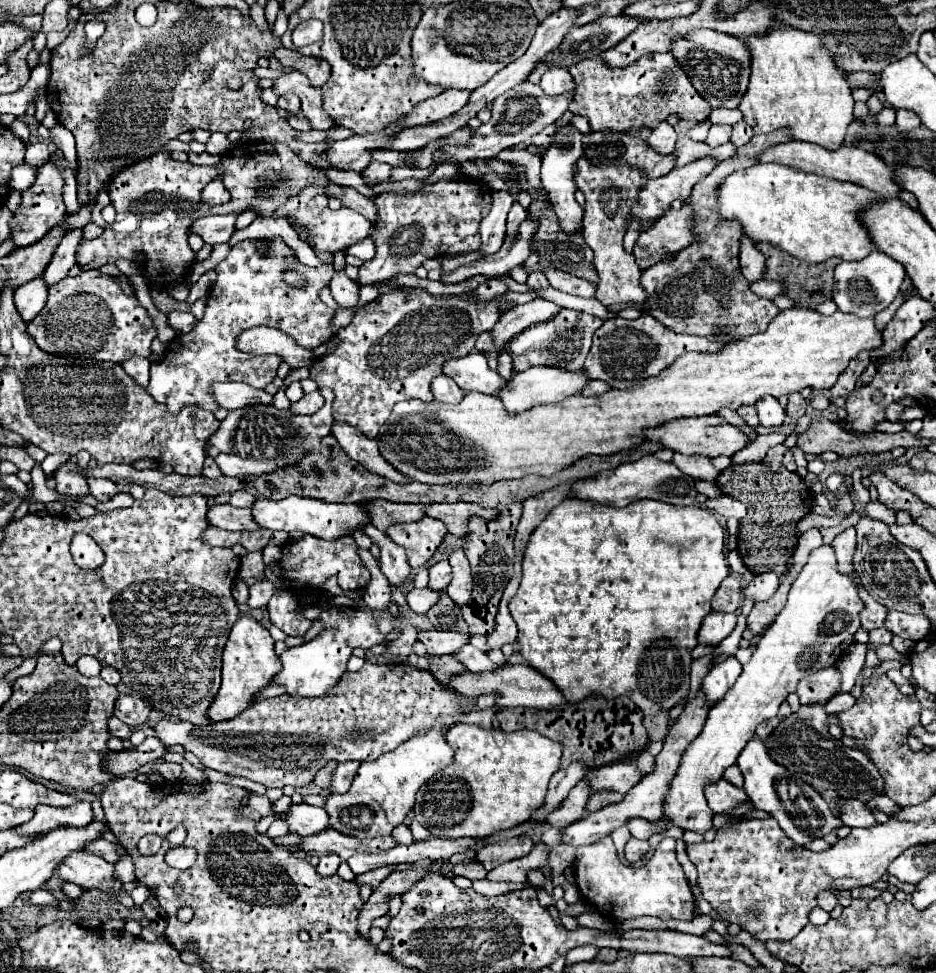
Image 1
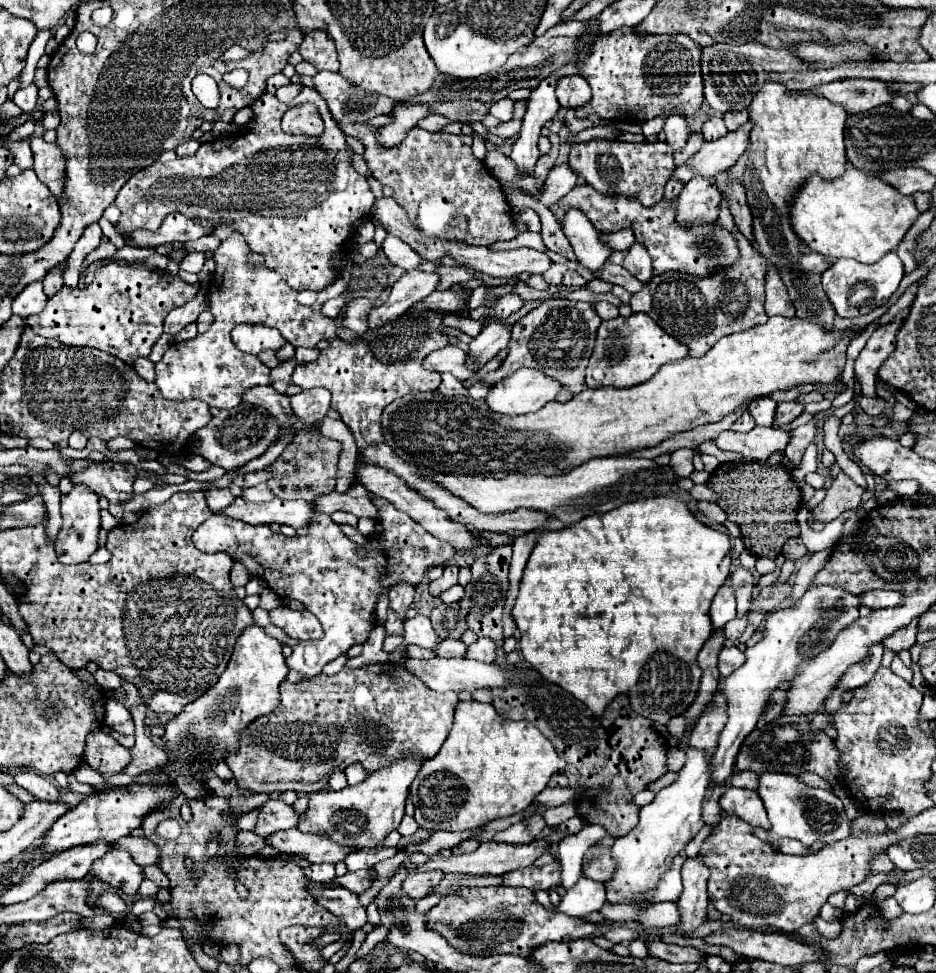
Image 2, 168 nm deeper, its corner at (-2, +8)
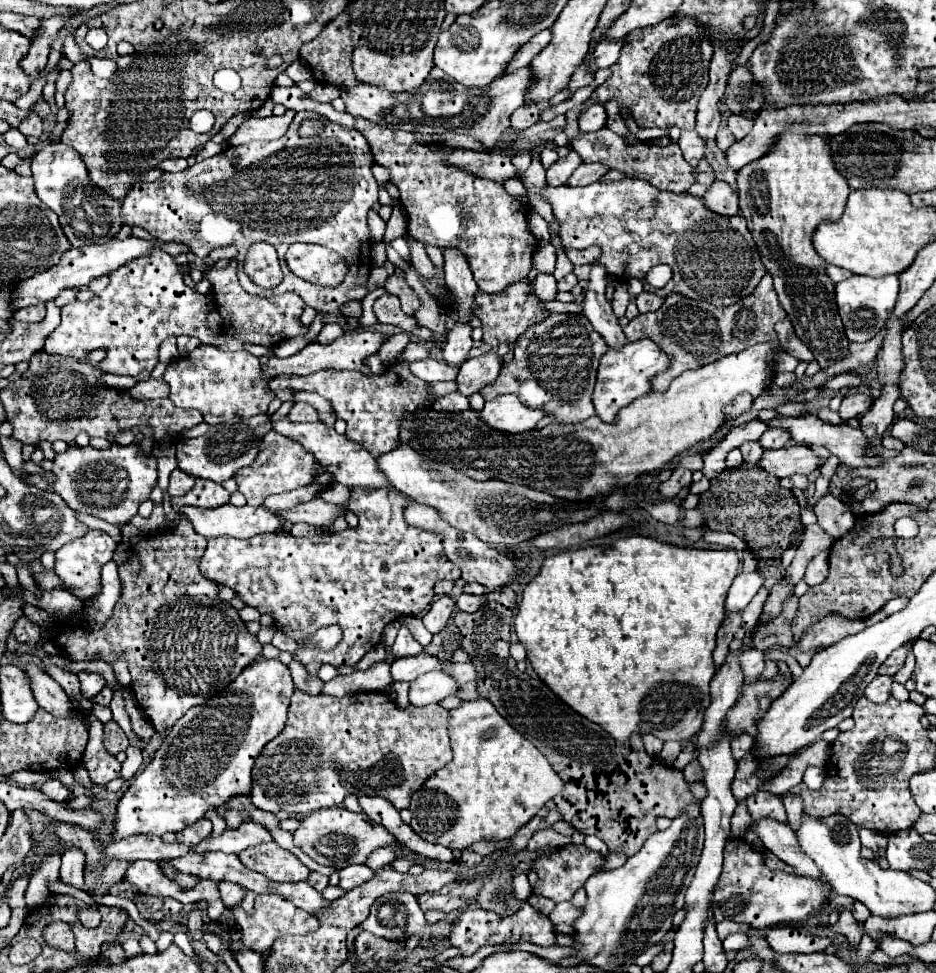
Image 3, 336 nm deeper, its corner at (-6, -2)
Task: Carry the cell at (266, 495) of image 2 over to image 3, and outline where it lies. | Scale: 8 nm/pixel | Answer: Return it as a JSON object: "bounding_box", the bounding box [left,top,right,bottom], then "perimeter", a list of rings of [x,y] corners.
{"bounding_box":[264,474,332,512],"perimeter":[[[322,474],[322,476],[318,476],[318,480],[316,480],[312,486],[308,484],[308,486],[302,486],[302,488],[298,488],[298,490],[292,490],[292,492],[268,496],[268,498],[264,500],[264,508],[274,510],[274,512],[294,508],[296,504],[302,504],[302,502],[306,502],[306,500],[312,500],[312,498],[318,496],[324,488],[330,488],[330,484],[332,484],[330,474]]]}

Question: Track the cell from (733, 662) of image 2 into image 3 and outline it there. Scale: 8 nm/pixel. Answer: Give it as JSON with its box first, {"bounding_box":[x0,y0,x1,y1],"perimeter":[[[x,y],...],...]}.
{"bounding_box":[738,648,764,680],"perimeter":[[[756,648],[742,652],[738,656],[738,662],[740,662],[744,678],[750,678],[750,680],[760,676],[762,670],[764,670],[764,654],[760,650],[756,650]]]}

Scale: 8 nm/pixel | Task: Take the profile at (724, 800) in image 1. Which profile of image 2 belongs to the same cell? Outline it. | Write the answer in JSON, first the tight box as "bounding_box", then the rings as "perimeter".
{"bounding_box":[720,786,770,830],"perimeter":[[[728,786],[720,798],[720,804],[726,814],[744,818],[744,822],[748,822],[750,826],[760,826],[764,830],[770,830],[770,820],[766,818],[766,808],[762,806],[762,800],[758,798],[756,792]]]}

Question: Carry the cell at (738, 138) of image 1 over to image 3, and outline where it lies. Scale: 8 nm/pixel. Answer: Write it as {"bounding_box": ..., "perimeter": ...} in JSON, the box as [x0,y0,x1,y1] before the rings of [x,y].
{"bounding_box":[728,114,752,138],"perimeter":[[[732,114],[732,116],[728,118],[728,128],[730,128],[730,132],[732,132],[736,138],[746,136],[746,134],[750,132],[750,128],[752,128],[752,120],[746,118],[746,116],[742,116],[742,114]]]}

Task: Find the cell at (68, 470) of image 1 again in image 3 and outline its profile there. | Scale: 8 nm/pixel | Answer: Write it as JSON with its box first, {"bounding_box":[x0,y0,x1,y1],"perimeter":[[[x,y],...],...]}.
{"bounding_box":[54,530,116,600],"perimeter":[[[88,530],[84,536],[68,542],[60,550],[56,550],[54,572],[64,580],[64,584],[68,588],[74,590],[74,596],[88,600],[90,596],[100,592],[100,570],[108,560],[112,560],[114,550],[116,550],[116,542],[106,532]]]}

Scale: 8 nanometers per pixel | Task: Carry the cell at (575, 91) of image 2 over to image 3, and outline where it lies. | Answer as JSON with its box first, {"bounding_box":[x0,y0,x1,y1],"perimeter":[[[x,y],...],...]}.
{"bounding_box":[578,104,606,132],"perimeter":[[[600,104],[584,106],[578,114],[578,126],[580,132],[596,132],[606,124],[606,110]]]}

